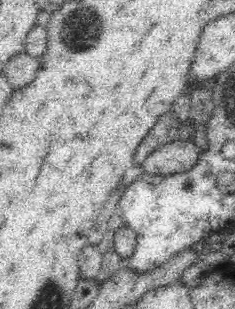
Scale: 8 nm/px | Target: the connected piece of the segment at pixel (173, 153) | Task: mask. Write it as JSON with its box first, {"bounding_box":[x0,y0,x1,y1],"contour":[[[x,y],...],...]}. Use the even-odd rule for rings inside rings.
{"bounding_box":[141,137,201,175],"contour":[[[178,137],[154,149],[141,163],[143,170],[152,175],[172,175],[188,171],[200,157],[201,148],[191,139]]]}

